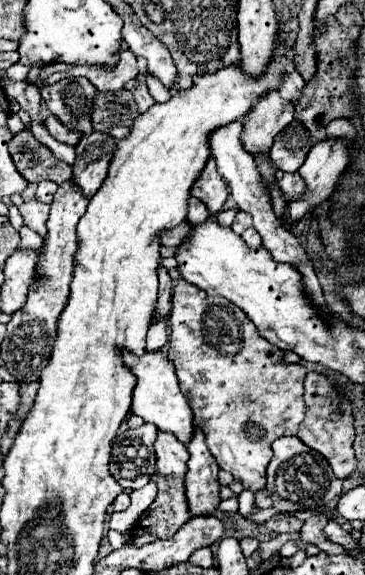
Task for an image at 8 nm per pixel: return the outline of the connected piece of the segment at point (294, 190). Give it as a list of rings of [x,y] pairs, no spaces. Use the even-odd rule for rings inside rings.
[[[276,172],[276,180],[280,184],[280,190],[284,192],[286,200],[302,200],[302,196],[306,194],[306,182],[304,178],[294,172],[294,174],[288,174],[288,172]]]

